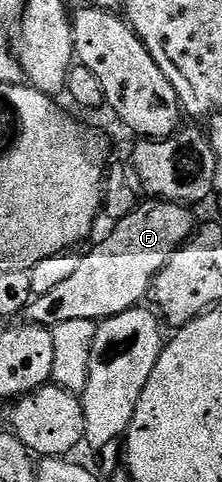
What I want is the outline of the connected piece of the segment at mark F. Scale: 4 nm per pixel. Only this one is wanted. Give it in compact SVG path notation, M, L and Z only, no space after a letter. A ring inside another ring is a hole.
M167 201L141 202L97 247L83 252L78 269L51 293L35 296L23 313L29 323L52 328L62 321L102 320L141 306L149 298L152 279L172 254L192 238L194 222L187 206Z

